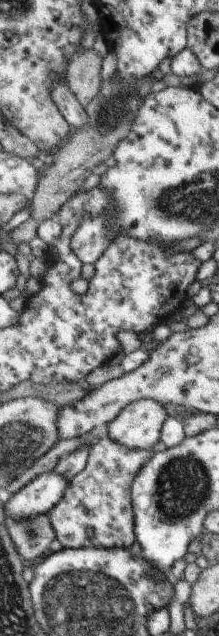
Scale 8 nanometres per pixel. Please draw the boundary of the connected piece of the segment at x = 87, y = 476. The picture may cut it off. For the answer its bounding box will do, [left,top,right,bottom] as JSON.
[50,436,167,548]

